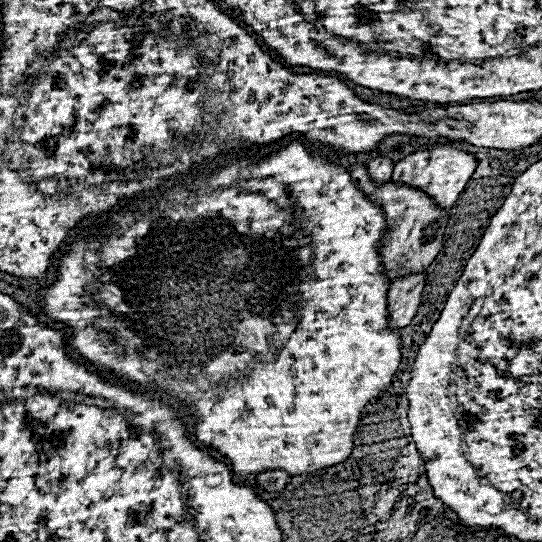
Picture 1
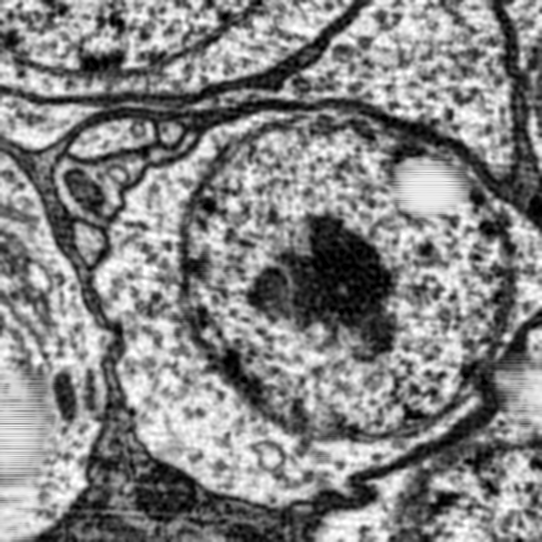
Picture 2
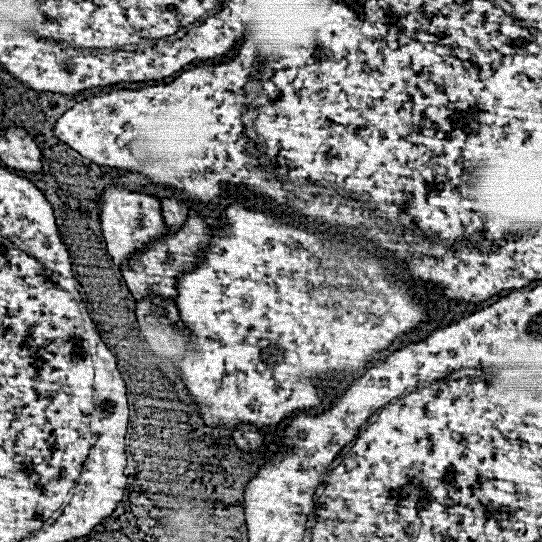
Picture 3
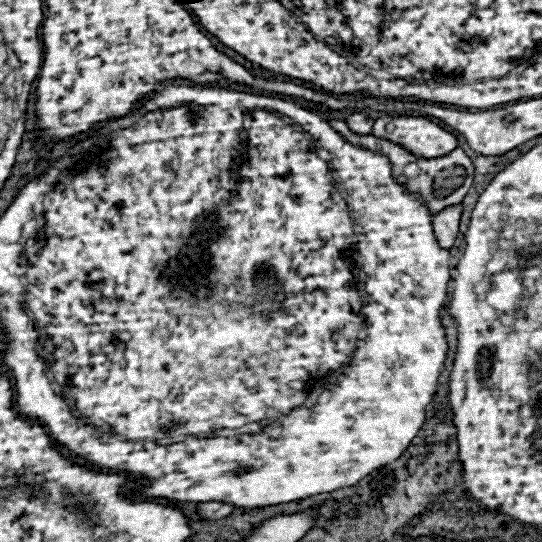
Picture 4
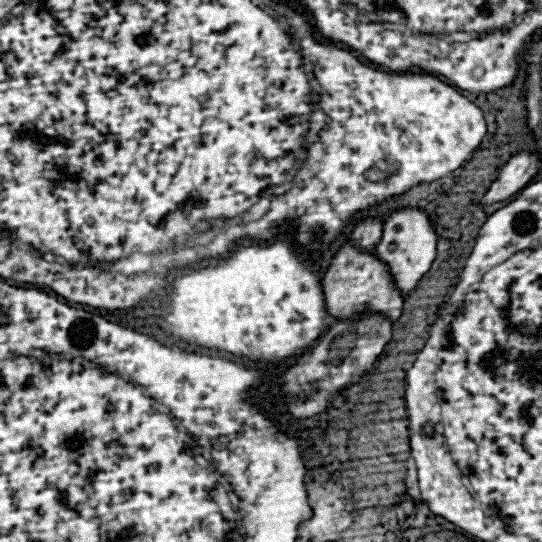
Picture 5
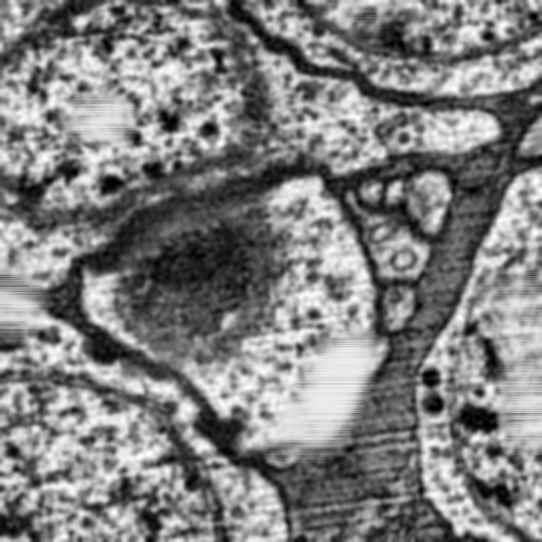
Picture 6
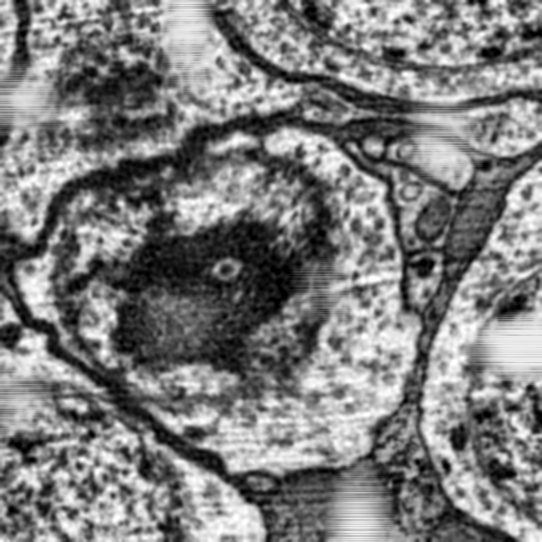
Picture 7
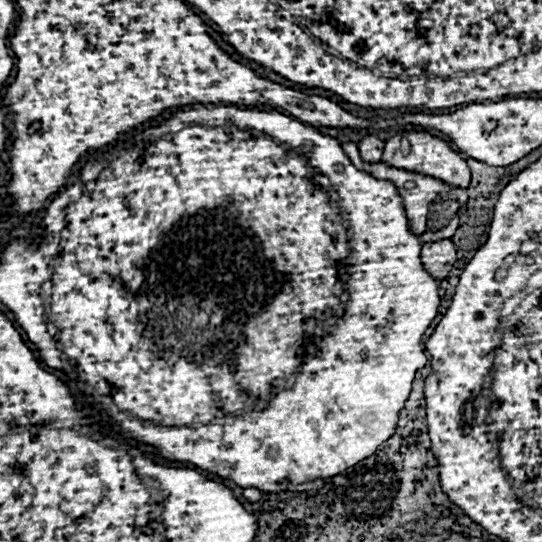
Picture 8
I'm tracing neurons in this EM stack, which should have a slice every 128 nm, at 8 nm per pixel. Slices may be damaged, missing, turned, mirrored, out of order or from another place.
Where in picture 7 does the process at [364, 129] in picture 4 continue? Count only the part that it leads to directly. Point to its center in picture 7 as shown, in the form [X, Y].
[373, 146]

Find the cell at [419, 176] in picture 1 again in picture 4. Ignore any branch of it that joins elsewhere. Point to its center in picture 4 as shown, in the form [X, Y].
[420, 136]

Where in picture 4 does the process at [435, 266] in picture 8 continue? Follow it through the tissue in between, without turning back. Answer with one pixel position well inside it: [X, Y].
[446, 226]

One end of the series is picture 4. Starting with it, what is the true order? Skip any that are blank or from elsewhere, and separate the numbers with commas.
4, 2, 8, 7, 1, 6, 3, 5

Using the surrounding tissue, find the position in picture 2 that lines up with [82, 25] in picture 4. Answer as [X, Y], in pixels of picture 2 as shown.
[454, 24]

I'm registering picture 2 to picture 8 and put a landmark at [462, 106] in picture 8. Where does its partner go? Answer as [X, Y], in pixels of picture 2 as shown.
[75, 102]

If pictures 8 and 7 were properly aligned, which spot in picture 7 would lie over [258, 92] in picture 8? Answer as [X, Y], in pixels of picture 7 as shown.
[257, 93]

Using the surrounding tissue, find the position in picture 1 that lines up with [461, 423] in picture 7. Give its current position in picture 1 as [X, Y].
[456, 422]

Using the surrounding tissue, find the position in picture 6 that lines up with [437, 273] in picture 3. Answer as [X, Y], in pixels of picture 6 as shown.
[104, 273]

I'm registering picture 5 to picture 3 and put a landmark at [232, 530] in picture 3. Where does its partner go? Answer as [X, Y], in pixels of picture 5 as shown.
[312, 525]

